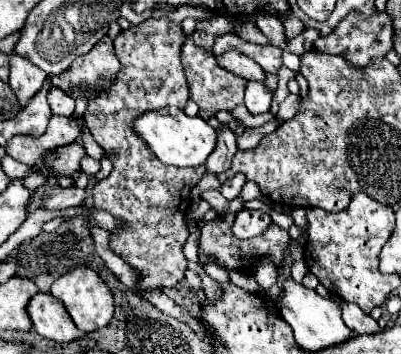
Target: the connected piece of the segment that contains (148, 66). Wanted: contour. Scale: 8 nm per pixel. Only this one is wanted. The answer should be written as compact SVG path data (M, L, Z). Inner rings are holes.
M148 18L138 26L122 30L114 38L114 50L120 60L120 72L110 90L88 102L84 122L94 140L106 150L112 162L108 178L94 184L94 210L110 212L122 222L124 228L110 232L110 250L140 276L138 292L142 298L148 290L172 288L184 280L186 258L182 244L188 238L186 214L190 209L190 188L206 172L205 166L197 168L166 166L150 154L150 146L134 134L134 118L146 110L164 106L184 108L188 100L188 84L180 64L180 46L184 34L180 24L168 18Z

